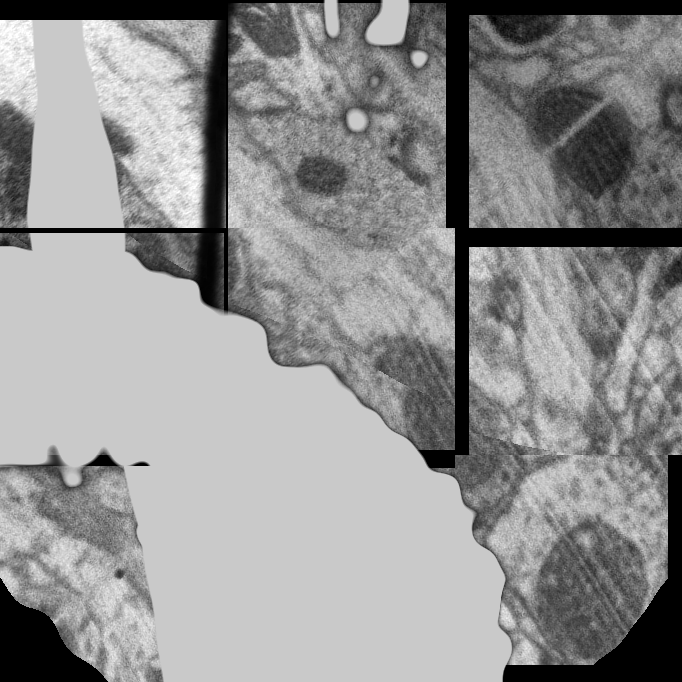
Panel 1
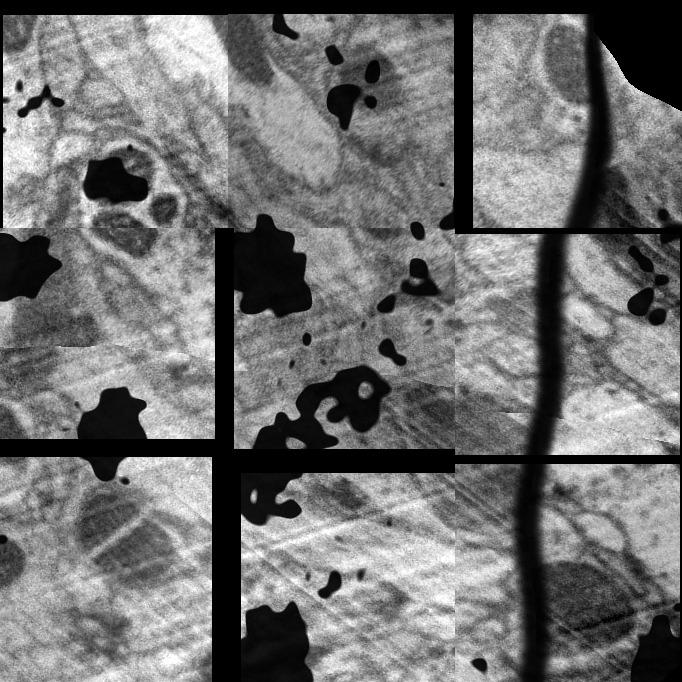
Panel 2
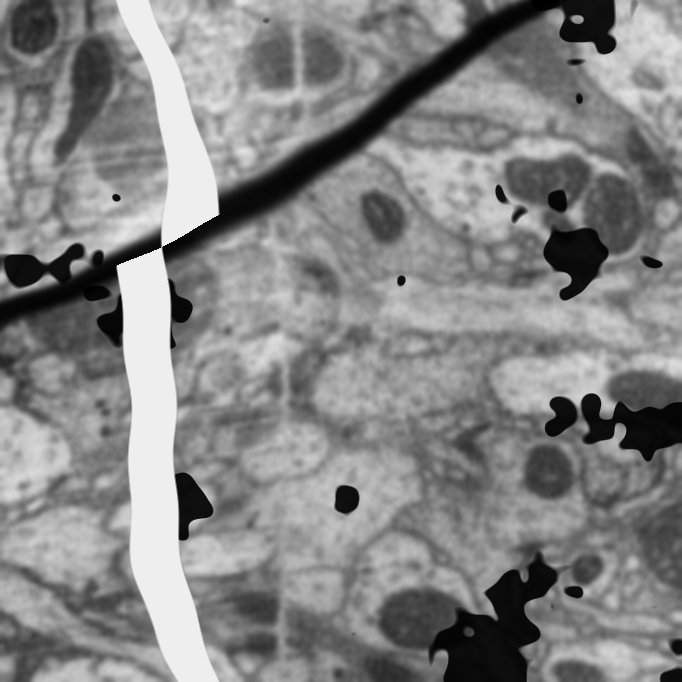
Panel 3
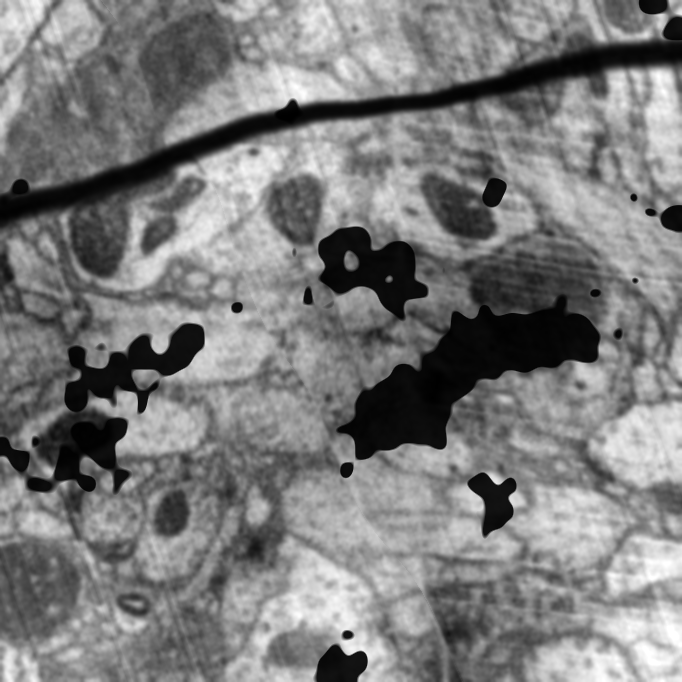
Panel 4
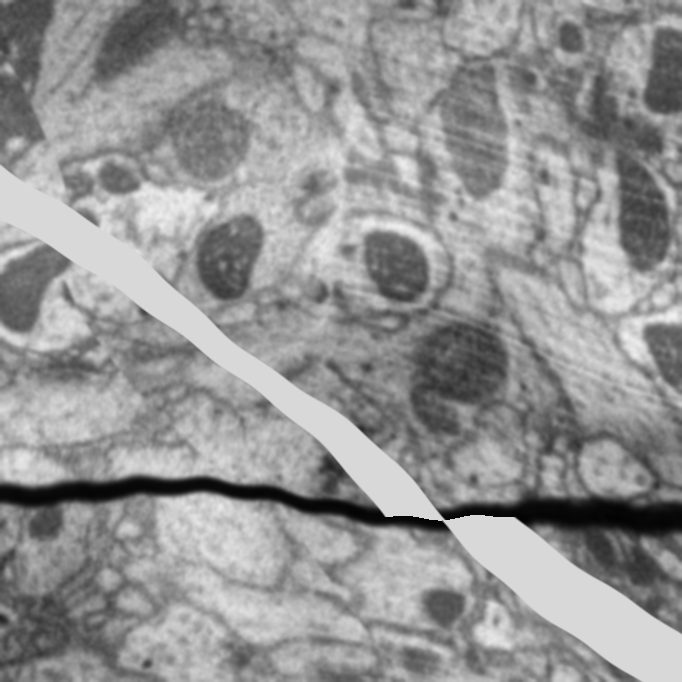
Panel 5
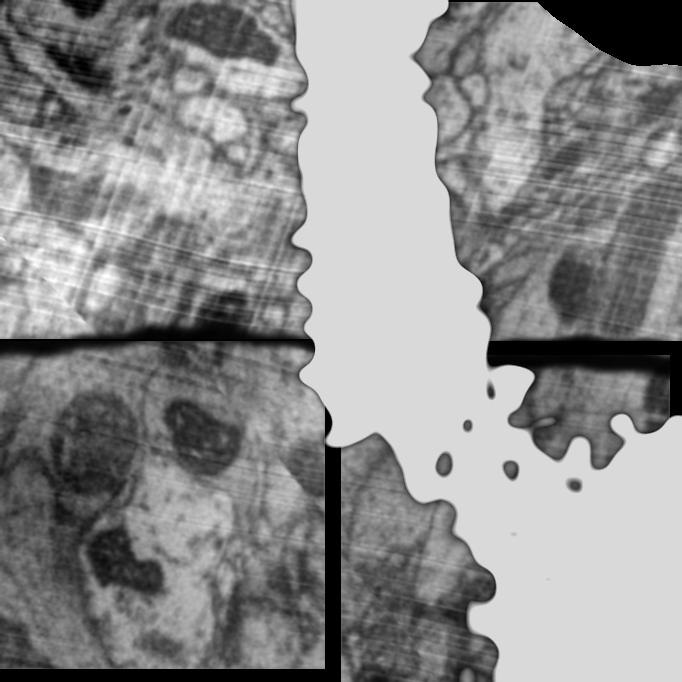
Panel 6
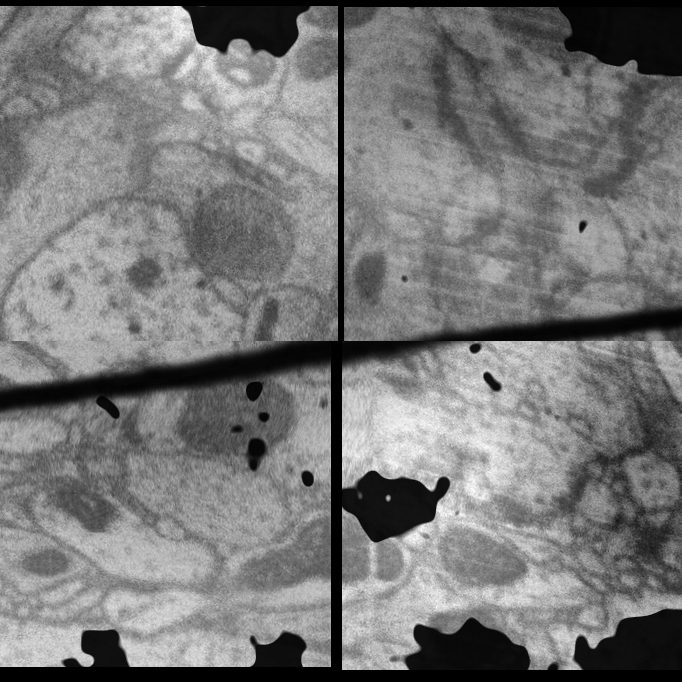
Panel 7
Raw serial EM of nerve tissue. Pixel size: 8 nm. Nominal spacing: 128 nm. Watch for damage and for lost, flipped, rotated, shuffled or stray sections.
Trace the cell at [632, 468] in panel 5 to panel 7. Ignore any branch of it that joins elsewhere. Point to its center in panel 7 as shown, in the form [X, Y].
[656, 483]

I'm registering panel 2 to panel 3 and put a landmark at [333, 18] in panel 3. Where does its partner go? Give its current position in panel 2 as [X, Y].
[67, 533]

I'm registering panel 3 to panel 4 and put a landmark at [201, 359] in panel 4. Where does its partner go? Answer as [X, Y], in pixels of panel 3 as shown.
[514, 330]

